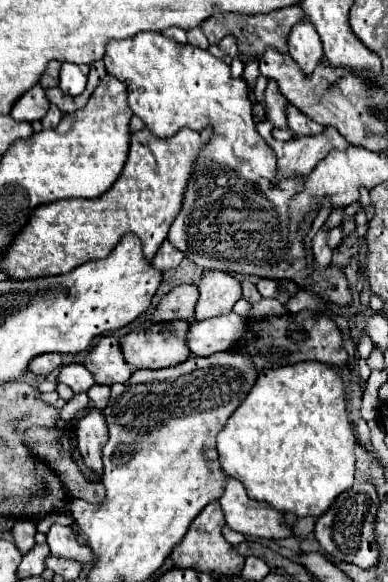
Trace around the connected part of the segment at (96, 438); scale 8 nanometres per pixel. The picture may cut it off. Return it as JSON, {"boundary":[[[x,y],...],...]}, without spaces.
{"boundary":[[[92,409],[84,419],[80,419],[76,425],[76,435],[78,435],[78,451],[82,455],[86,469],[90,469],[96,475],[96,479],[100,479],[104,471],[102,449],[108,441],[108,429],[102,411]]]}

